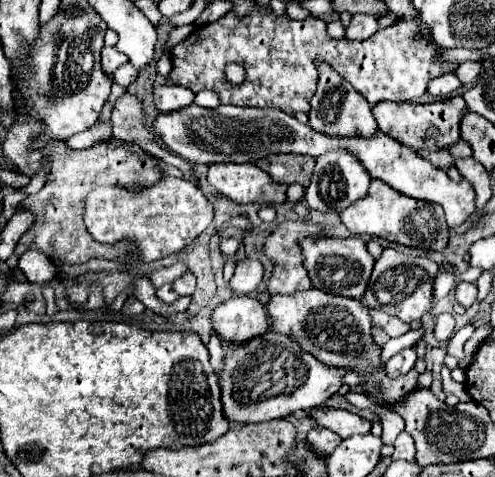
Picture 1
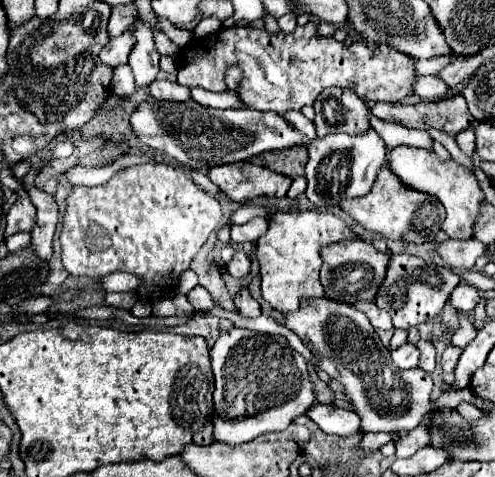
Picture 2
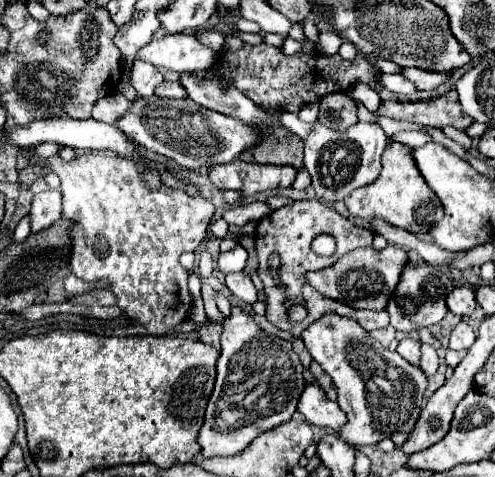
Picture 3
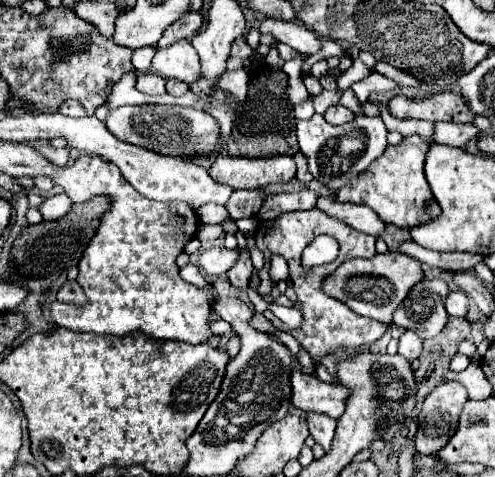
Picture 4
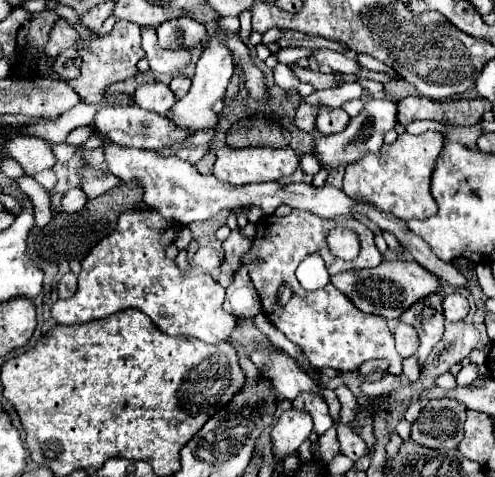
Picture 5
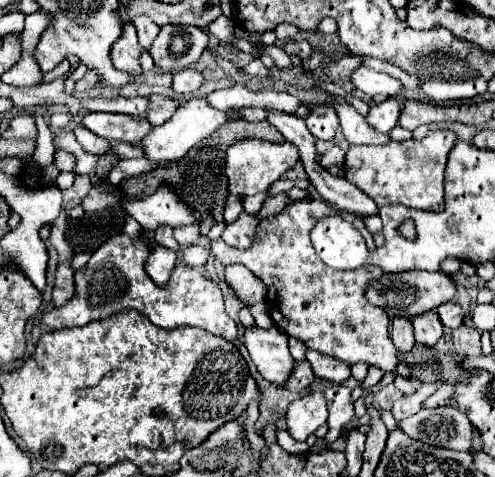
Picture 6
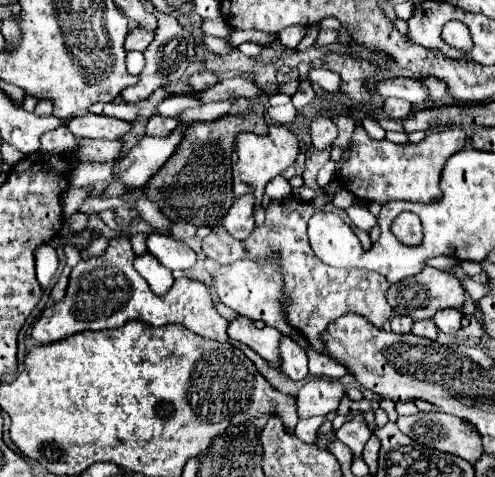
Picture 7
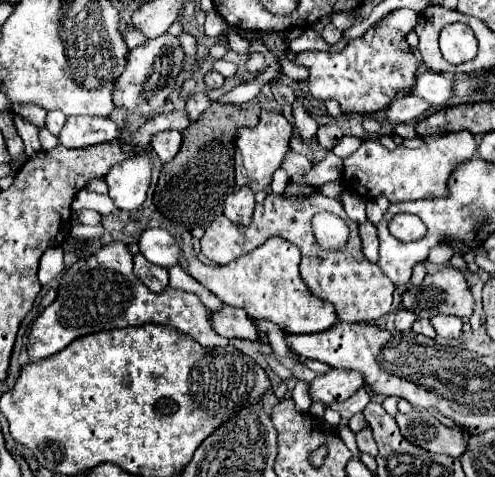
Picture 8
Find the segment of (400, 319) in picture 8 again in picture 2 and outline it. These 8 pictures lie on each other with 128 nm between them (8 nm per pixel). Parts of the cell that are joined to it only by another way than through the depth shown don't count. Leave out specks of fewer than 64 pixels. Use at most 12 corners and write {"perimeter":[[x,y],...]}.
{"perimeter":[[406,342],[392,352],[398,368],[416,368],[420,352]]}

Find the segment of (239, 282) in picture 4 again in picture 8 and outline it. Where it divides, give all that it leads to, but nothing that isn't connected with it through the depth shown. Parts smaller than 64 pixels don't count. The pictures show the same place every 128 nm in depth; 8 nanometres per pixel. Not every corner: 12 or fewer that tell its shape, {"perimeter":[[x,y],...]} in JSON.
{"perimeter":[[248,186],[228,194],[224,216],[248,226],[254,212],[254,194]]}

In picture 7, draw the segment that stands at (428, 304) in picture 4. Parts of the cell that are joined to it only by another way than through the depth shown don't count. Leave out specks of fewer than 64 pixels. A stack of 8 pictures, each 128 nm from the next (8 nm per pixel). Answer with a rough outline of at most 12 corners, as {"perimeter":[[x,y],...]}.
{"perimeter":[[432,320],[414,322],[412,334],[436,340],[438,328]]}

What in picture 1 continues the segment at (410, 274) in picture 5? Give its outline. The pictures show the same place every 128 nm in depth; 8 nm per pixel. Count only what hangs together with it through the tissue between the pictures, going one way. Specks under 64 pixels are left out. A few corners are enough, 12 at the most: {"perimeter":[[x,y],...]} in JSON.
{"perimeter":[[362,238],[304,240],[312,286],[360,300],[374,258]]}

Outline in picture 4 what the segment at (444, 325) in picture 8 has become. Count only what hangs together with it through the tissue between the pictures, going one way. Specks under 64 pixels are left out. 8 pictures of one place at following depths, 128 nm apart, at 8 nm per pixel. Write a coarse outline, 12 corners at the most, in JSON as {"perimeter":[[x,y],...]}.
{"perimeter":[[450,292],[446,298],[448,316],[468,314],[468,296]]}

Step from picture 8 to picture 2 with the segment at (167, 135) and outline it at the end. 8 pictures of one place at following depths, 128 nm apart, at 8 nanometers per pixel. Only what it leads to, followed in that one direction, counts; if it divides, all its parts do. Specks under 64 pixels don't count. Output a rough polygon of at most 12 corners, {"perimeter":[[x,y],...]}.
{"perimeter":[[140,18],[128,64],[136,86],[150,86],[160,72],[152,30]]}

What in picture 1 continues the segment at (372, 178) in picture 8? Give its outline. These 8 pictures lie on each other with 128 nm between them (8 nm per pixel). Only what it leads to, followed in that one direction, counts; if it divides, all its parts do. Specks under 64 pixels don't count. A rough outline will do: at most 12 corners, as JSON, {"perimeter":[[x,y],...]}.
{"perimeter":[[372,180],[342,210],[352,234],[442,250],[440,204],[408,198]]}

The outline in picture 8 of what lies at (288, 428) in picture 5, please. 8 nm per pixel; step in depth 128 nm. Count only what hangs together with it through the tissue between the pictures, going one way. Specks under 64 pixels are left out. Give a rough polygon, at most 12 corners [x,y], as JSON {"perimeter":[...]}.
{"perimeter":[[332,368],[310,382],[312,400],[344,402],[364,386],[360,372]]}

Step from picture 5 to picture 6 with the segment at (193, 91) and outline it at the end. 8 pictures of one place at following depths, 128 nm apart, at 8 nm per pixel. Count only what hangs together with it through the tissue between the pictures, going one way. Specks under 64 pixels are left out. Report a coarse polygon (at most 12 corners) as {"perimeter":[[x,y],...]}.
{"perimeter":[[190,98],[142,140],[144,158],[172,162],[226,122]]}

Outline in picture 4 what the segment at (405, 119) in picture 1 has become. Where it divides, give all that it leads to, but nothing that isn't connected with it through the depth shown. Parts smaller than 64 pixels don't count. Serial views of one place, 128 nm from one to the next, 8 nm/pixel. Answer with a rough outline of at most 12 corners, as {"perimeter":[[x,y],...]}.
{"perimeter":[[458,92],[420,100],[394,96],[394,118],[472,124],[476,116]]}

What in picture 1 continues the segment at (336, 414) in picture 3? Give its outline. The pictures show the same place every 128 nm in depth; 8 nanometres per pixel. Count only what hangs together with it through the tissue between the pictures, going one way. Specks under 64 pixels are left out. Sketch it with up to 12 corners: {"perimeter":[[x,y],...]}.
{"perimeter":[[310,410],[312,420],[340,438],[368,434],[370,422],[348,410]]}

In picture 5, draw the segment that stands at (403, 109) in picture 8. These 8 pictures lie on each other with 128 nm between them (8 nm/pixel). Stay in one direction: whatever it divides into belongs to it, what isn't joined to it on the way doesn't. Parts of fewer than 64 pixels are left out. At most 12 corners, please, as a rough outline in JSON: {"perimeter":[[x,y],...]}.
{"perimeter":[[372,98],[344,132],[320,136],[324,168],[378,152],[396,104]]}

